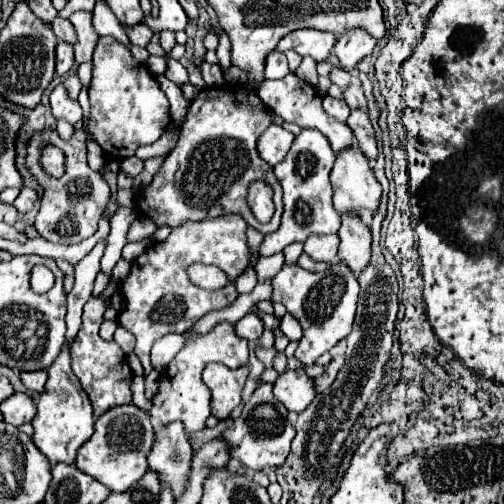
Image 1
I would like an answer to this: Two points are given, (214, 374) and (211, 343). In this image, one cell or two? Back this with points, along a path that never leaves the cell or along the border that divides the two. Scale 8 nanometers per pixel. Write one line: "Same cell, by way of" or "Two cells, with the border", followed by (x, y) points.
Two cells, with the border (212, 414), (210, 408), (211, 392), (202, 380), (202, 372), (205, 370), (205, 367), (211, 363), (226, 365), (229, 369), (248, 366)

